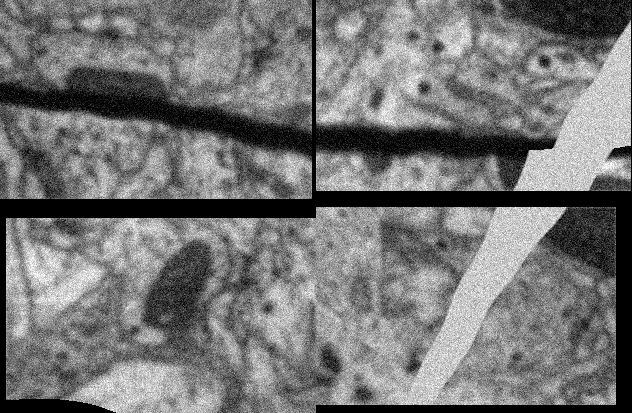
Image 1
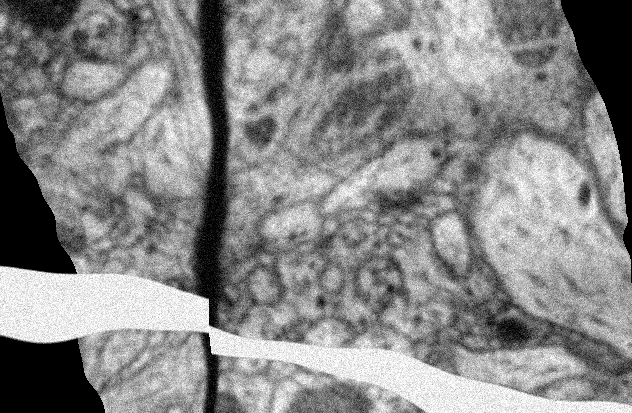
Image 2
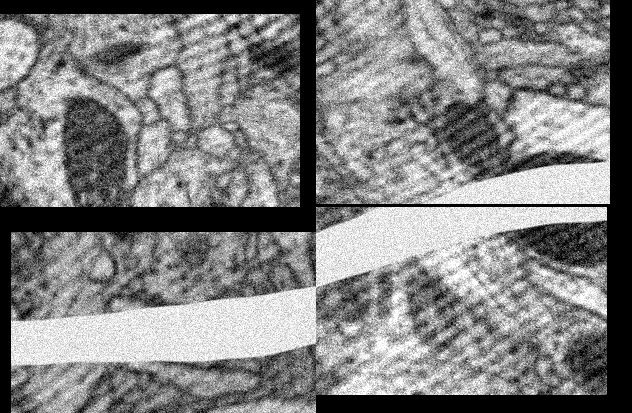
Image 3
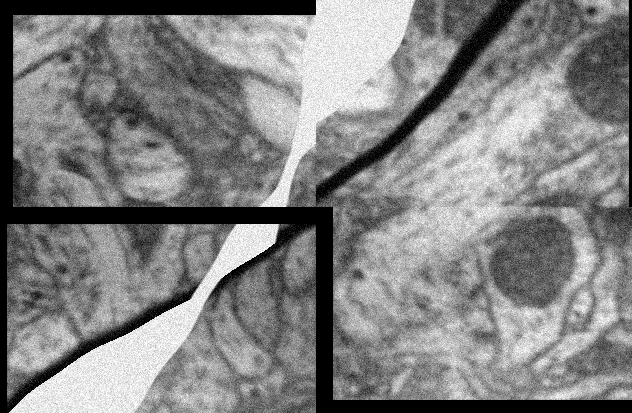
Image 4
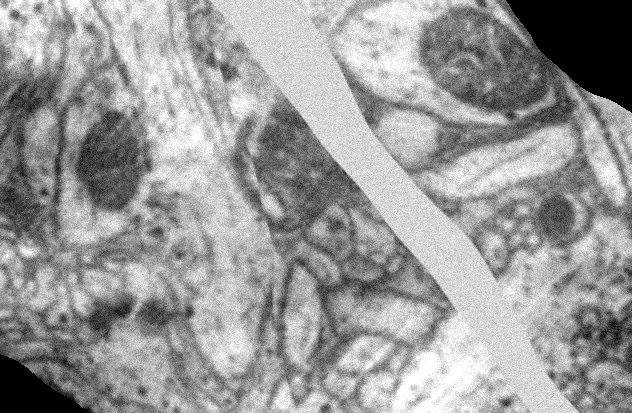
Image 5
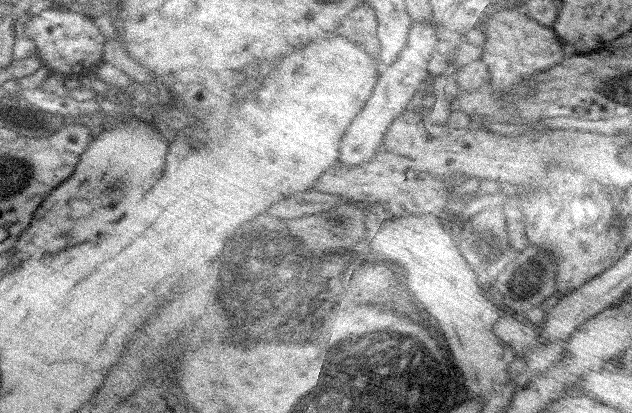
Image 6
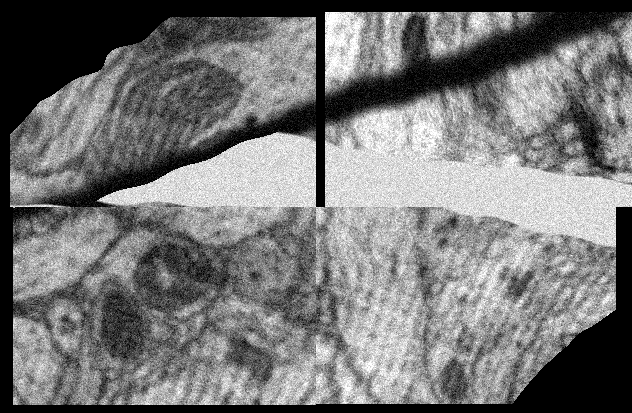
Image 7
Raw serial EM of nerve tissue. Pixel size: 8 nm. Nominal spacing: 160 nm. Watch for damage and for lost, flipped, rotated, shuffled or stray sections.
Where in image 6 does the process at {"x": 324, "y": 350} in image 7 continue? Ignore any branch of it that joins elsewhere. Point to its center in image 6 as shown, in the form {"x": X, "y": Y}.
{"x": 408, "y": 137}

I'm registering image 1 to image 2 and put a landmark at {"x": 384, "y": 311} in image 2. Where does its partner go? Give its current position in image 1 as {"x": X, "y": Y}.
{"x": 138, "y": 191}

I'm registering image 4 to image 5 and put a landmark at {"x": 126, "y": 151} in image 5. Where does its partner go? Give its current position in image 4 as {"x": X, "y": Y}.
{"x": 527, "y": 236}

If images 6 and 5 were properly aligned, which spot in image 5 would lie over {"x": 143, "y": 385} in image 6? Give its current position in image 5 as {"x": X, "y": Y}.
{"x": 223, "y": 37}

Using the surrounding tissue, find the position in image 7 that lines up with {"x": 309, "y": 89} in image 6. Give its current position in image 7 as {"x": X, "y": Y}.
{"x": 396, "y": 319}

